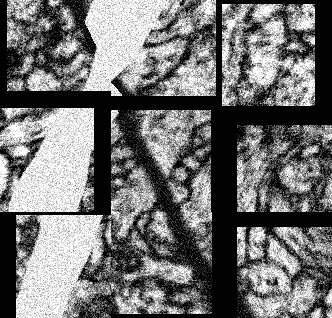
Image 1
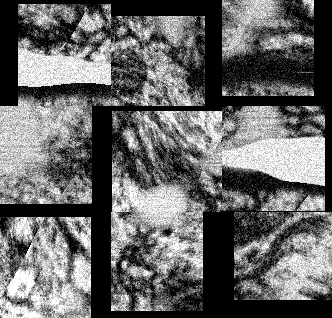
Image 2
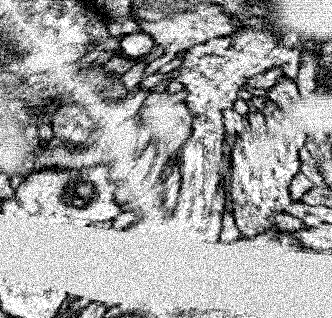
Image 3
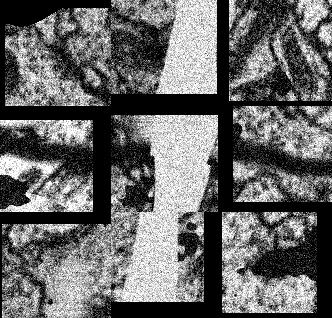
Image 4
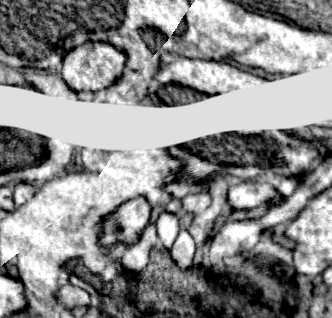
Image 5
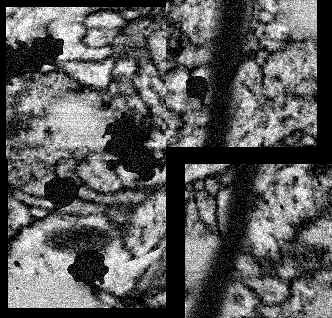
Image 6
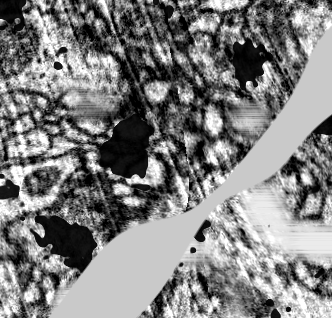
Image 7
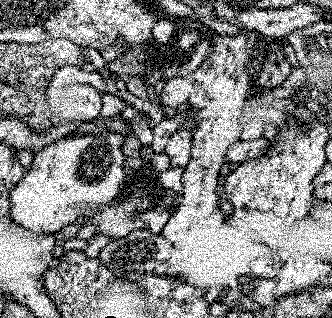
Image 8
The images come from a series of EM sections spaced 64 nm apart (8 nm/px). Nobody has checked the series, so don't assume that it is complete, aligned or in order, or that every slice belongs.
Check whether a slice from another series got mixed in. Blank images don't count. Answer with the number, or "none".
5

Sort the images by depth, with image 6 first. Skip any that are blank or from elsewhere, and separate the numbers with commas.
6, 1, 3, 8, 7, 2, 4

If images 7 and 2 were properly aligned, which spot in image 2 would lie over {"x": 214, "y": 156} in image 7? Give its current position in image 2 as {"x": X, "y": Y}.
{"x": 260, "y": 42}

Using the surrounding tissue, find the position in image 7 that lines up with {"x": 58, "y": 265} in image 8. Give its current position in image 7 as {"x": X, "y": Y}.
{"x": 22, "y": 310}

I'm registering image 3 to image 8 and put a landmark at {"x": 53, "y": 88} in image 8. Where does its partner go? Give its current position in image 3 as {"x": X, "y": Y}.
{"x": 42, "y": 110}

